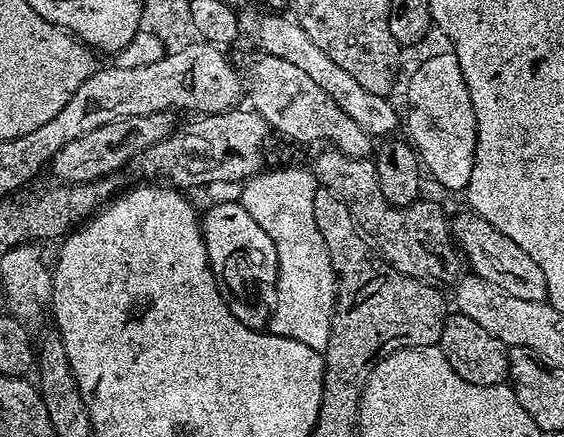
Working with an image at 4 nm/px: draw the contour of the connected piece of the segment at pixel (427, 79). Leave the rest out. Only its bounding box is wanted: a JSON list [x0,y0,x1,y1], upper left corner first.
[408,54,476,191]

